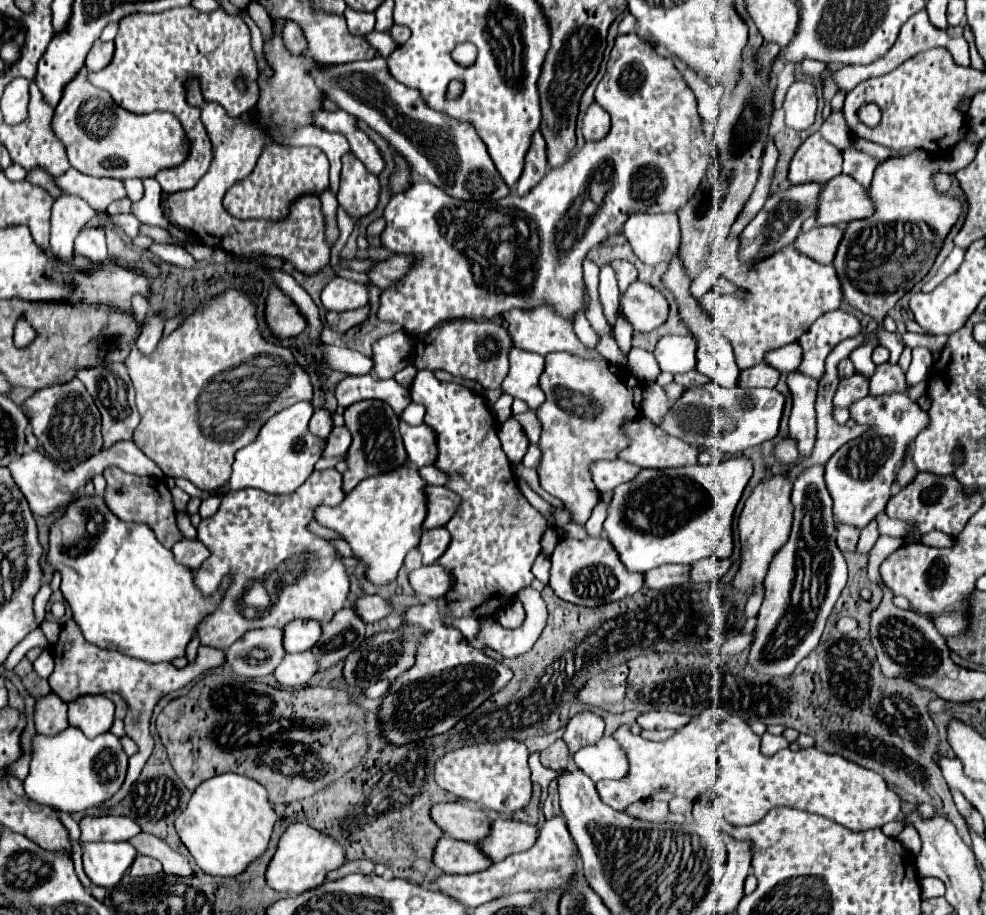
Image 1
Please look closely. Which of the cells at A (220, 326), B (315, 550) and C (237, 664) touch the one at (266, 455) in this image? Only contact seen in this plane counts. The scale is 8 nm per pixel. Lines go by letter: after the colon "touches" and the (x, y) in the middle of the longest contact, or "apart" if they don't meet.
A: touches (256, 438)
B: touches (267, 491)
C: apart

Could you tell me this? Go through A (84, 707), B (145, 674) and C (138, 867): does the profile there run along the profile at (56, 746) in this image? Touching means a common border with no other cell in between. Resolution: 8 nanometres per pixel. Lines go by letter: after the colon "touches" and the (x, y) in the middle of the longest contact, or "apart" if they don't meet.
A: touches (87, 735)
B: touches (121, 785)
C: apart

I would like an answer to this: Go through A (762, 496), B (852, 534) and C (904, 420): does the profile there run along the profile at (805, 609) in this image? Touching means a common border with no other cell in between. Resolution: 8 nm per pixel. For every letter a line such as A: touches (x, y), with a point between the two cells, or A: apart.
A: touches (788, 536)
B: touches (836, 540)
C: touches (828, 493)

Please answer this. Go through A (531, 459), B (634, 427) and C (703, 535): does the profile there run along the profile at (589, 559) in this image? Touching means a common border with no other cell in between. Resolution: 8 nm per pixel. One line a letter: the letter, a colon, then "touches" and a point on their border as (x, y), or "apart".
A: apart
B: apart
C: touches (619, 557)

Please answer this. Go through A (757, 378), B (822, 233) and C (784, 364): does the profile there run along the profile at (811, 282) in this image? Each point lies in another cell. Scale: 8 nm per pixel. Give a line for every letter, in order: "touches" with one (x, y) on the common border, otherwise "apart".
A: touches (753, 365)
B: touches (810, 257)
C: touches (778, 348)

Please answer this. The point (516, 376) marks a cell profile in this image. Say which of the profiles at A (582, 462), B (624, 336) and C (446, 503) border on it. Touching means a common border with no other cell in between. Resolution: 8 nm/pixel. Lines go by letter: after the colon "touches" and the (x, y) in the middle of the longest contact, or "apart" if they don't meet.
A: touches (540, 386)
B: apart
C: apart

